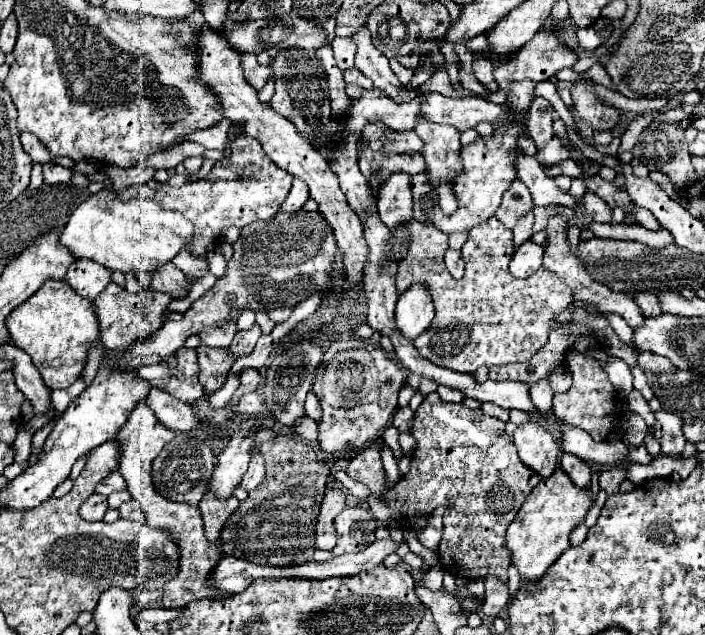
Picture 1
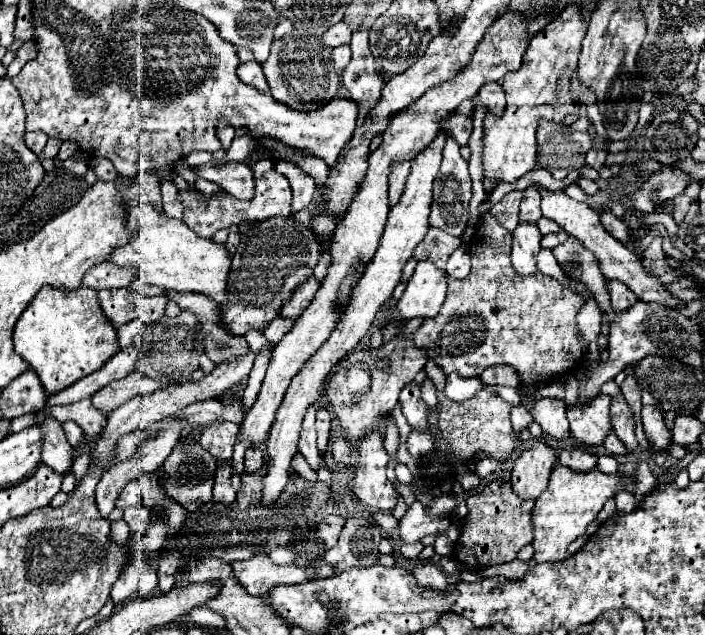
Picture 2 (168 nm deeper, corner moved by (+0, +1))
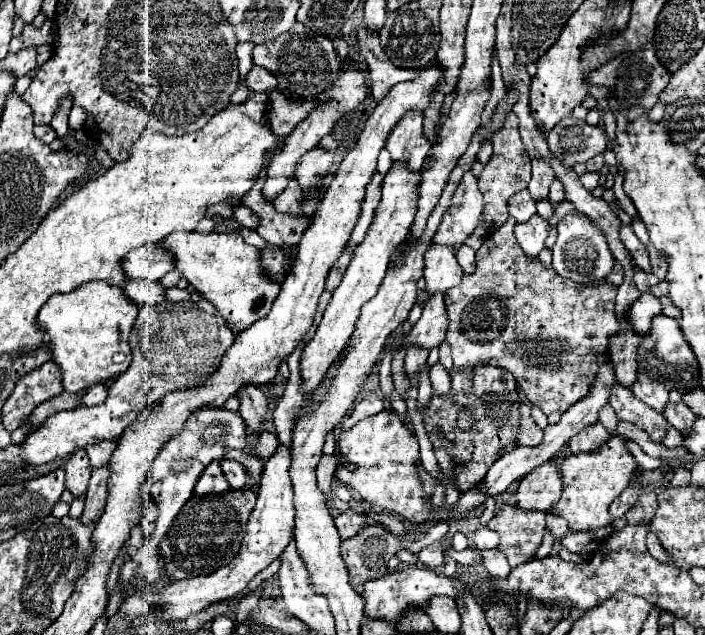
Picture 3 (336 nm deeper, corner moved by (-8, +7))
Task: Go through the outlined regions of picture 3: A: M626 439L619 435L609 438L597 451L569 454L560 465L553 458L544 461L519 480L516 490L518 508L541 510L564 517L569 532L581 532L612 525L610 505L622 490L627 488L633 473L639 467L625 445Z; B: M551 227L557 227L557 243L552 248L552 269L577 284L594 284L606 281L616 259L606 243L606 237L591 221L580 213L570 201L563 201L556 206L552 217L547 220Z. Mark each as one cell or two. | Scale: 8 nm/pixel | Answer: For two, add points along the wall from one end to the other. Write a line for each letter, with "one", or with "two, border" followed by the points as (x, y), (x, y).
A: two, border (559, 465), (557, 467), (562, 482), (562, 489), (560, 497), (550, 511)
B: two, border (579, 213), (566, 214), (556, 226)

